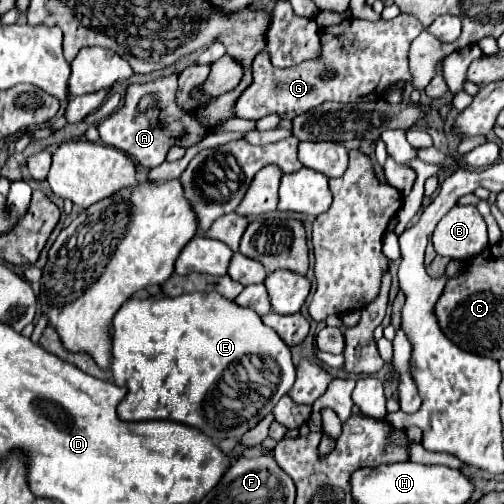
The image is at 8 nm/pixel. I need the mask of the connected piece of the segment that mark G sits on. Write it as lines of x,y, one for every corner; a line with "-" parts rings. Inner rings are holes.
400,13
386,21
344,19
338,25
320,29
318,59
304,61
294,67
274,67
268,53
262,51
254,59
254,81
234,103
234,117
262,119
264,115
278,115
280,119
294,119
296,115
324,103
324,101
360,101
370,93
384,95
396,81
408,81
408,49
414,37
422,31
422,23
412,15
-
330,75
330,77
326,77

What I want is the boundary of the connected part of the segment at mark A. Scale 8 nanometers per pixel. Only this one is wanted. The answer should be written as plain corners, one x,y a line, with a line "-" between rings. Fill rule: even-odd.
168,75
168,77
158,77
154,83
146,83
146,85
130,85
128,93
124,97
124,107
118,109
116,113
112,113
108,119
104,119
98,125
100,131
100,139
110,145
116,147
120,151
124,151
126,155
130,155
134,161
138,161
140,165
152,169
156,165
160,165
168,153
168,149
172,145
182,145
182,147
190,147
194,143
198,143
202,137
206,137
208,133
212,133
206,125
202,125
196,117
194,111
184,111
174,103
174,95
176,95
176,79
178,75
-
144,95
156,95
158,103
148,109
146,113
138,115
136,105
140,101
140,97

